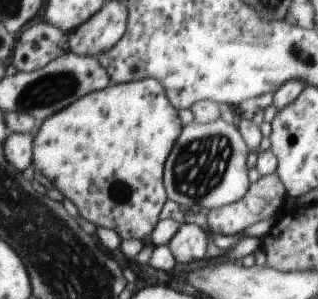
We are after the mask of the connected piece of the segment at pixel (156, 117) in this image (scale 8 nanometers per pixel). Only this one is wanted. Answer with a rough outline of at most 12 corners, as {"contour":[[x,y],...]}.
{"contour":[[156,78],[46,118],[35,168],[94,226],[154,232],[181,134]]}

